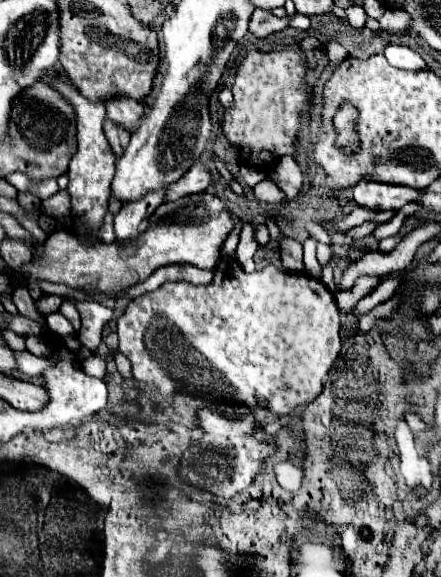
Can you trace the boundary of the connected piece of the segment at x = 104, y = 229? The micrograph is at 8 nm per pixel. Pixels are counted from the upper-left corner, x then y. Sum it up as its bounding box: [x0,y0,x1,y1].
[100,214,116,242]

